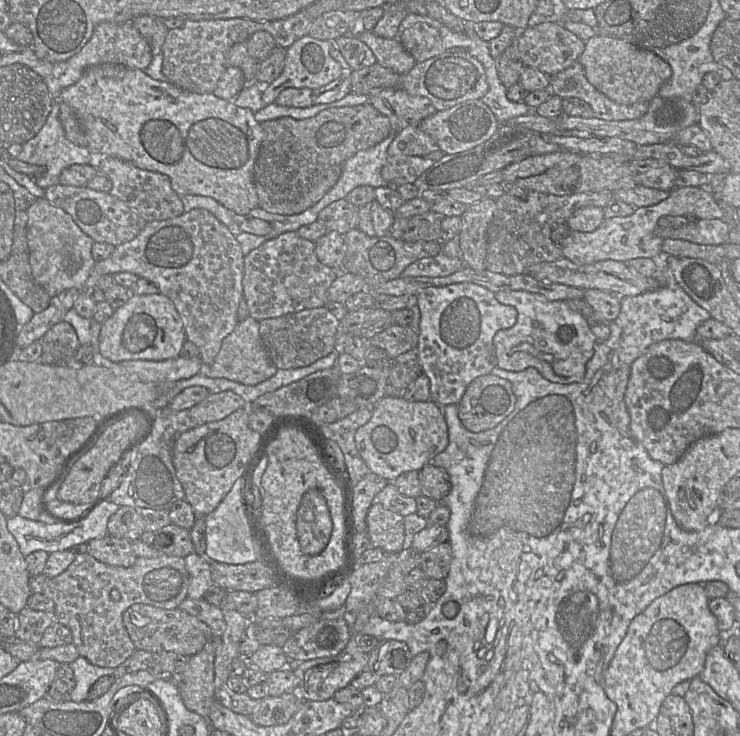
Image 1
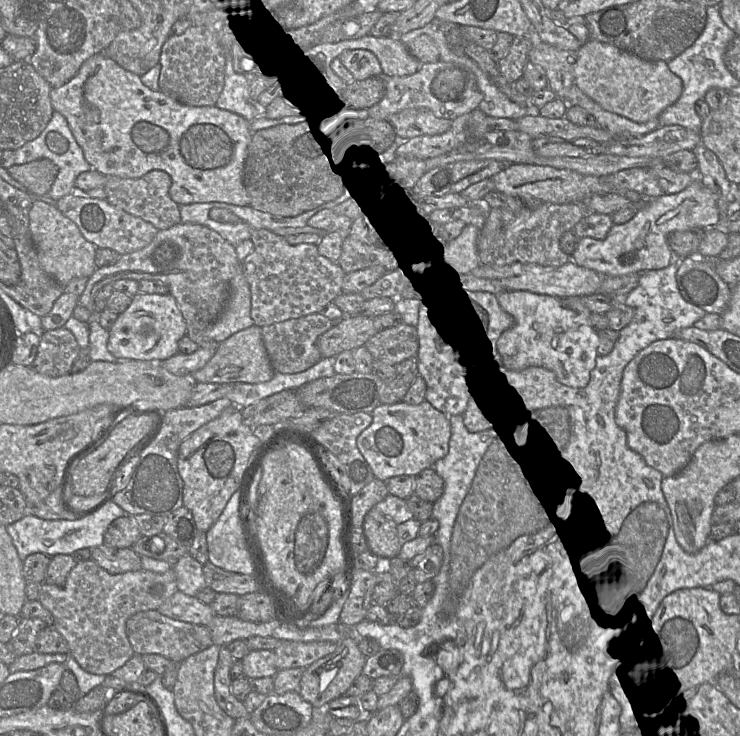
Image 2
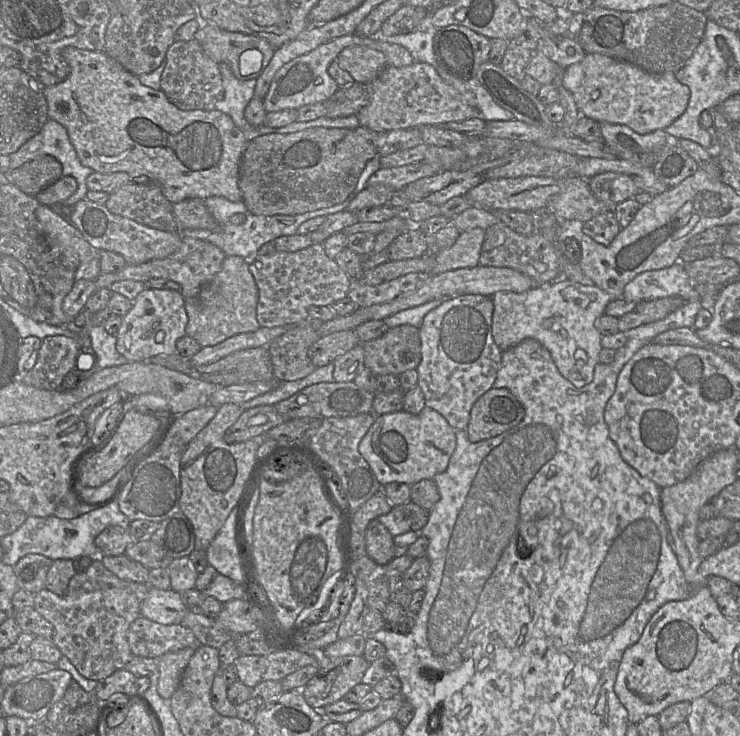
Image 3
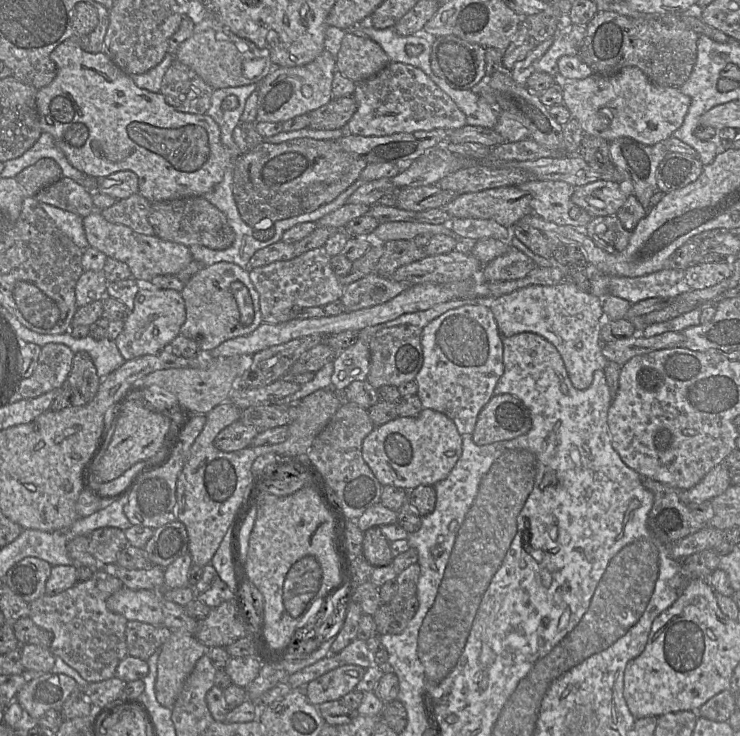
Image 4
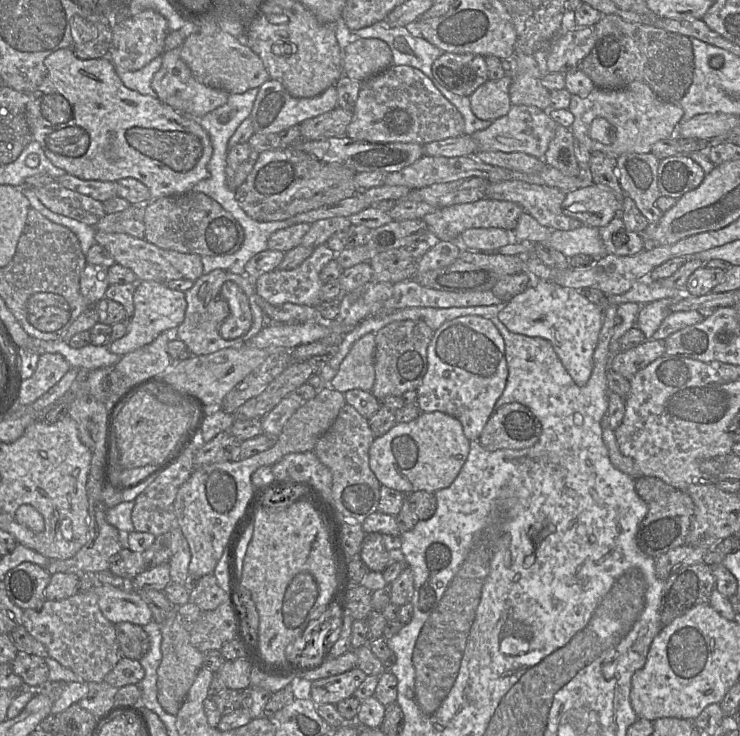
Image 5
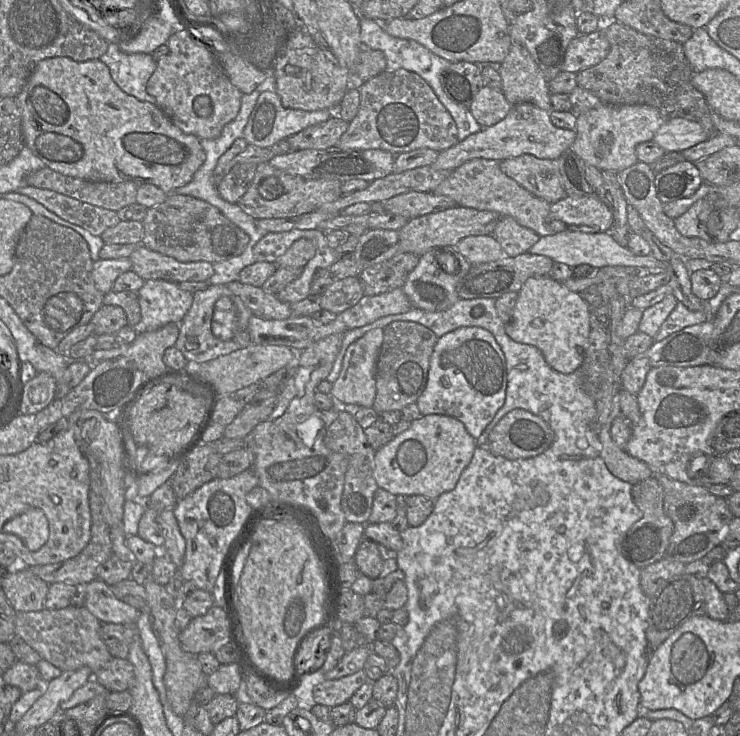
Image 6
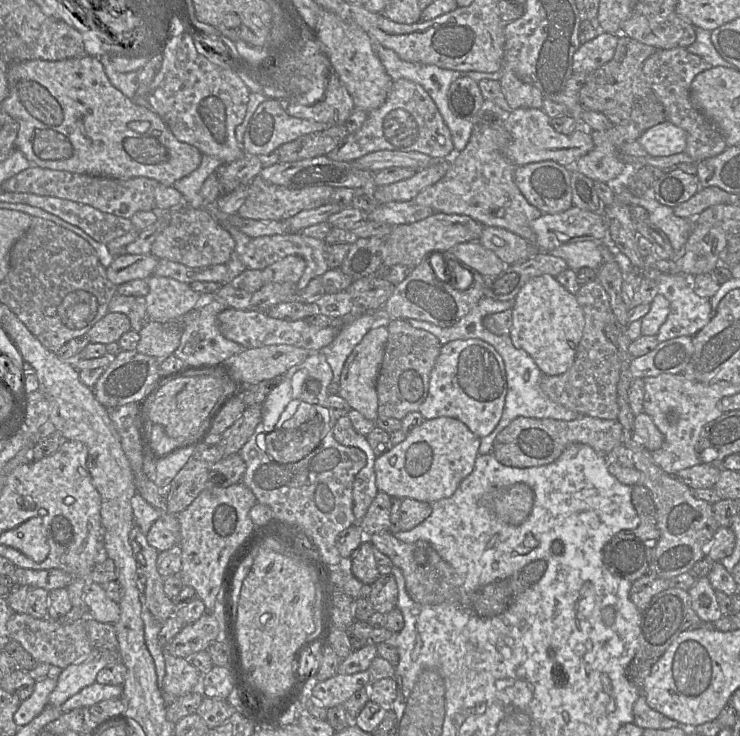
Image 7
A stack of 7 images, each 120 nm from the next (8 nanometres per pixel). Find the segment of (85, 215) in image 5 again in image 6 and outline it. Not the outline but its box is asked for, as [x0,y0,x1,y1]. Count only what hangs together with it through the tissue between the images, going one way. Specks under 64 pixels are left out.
[17,186,121,236]

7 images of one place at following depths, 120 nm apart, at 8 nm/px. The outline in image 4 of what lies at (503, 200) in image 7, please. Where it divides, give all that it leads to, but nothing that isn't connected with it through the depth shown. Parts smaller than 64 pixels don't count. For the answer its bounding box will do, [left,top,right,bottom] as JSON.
[519,180,592,229]

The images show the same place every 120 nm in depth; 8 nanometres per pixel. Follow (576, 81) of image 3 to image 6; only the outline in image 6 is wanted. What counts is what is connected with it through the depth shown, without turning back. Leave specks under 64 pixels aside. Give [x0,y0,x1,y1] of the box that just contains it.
[572,103,668,172]

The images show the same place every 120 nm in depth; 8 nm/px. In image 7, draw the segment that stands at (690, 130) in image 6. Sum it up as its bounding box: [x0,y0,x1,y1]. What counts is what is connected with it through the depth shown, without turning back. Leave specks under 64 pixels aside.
[637,120,686,157]

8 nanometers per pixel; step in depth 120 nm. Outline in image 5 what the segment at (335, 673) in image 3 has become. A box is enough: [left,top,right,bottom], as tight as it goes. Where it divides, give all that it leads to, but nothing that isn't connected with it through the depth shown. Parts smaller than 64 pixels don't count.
[311,667,367,704]

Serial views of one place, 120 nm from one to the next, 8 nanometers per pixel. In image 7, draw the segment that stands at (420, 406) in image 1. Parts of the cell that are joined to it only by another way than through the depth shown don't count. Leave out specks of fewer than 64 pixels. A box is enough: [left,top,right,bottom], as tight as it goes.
[376,417,481,503]

